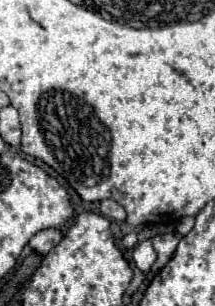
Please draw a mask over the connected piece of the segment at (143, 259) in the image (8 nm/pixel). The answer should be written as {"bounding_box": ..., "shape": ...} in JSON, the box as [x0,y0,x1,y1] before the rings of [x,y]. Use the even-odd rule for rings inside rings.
{"bounding_box":[133,240,157,272],"shape":[[[145,240],[145,242],[139,242],[135,248],[133,248],[133,260],[137,264],[137,268],[141,272],[149,272],[149,268],[153,266],[153,262],[157,260],[157,252],[151,244],[151,240]]]}

